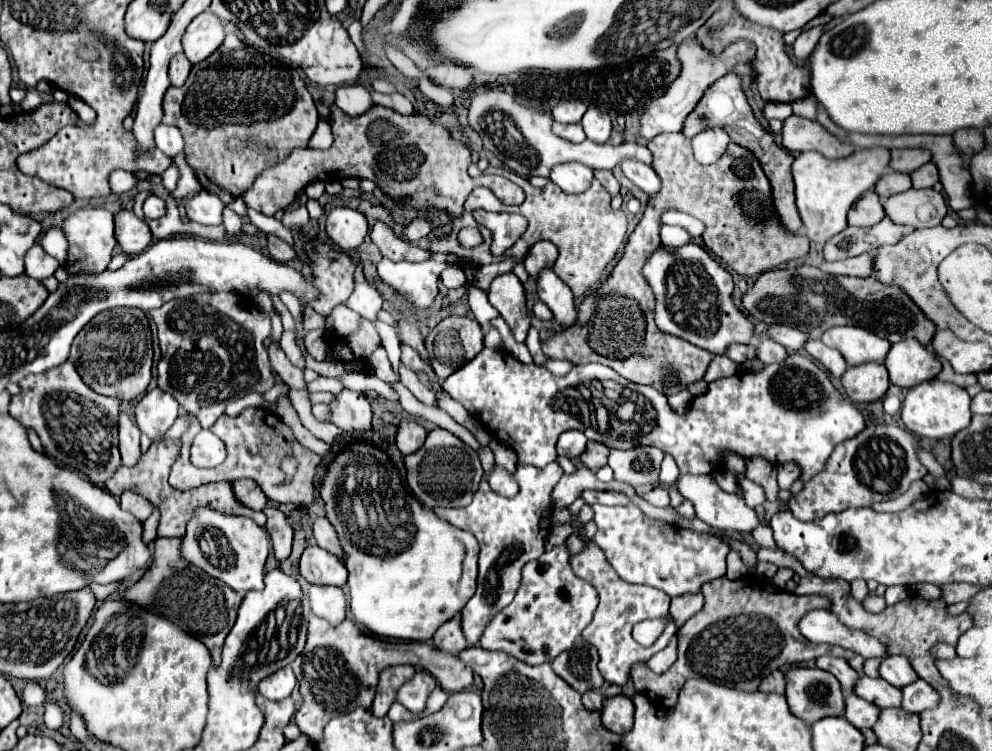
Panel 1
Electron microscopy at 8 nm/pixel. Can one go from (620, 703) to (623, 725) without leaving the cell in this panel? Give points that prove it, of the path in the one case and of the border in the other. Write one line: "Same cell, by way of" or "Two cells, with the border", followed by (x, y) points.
Same cell, by way of (624, 713)

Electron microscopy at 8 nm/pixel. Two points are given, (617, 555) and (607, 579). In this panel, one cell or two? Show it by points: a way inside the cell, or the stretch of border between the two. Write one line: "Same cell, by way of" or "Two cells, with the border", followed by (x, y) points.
Two cells, with the border (592, 540), (602, 549), (608, 563), (614, 568), (620, 579), (623, 579), (626, 583), (659, 589), (667, 593), (671, 598)

